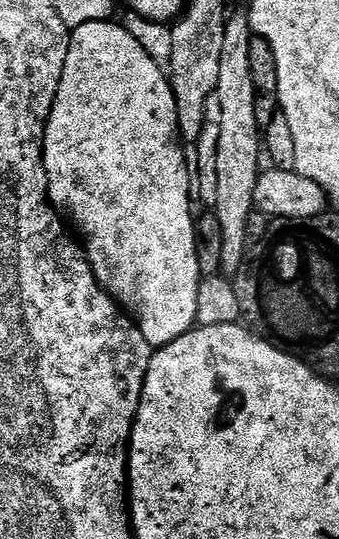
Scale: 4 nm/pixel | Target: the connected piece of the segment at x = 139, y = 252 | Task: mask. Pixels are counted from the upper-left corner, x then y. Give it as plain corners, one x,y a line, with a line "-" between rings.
116,20
88,21
72,30
67,51
67,63
63,67
63,79
51,107
51,115
45,124
45,170
49,184
49,202
58,213
71,222
72,228
83,238
83,248
89,254
89,262
95,271
95,279
106,293
133,318
133,322
143,331
143,339
154,347
170,345
197,325
195,299
199,295
202,275
199,263
195,259
195,231
193,222
195,213
189,210
189,193
191,197
191,169
185,166
185,153
177,131
177,112
175,95
169,86
166,70
135,43
135,39
126,31
124,24

